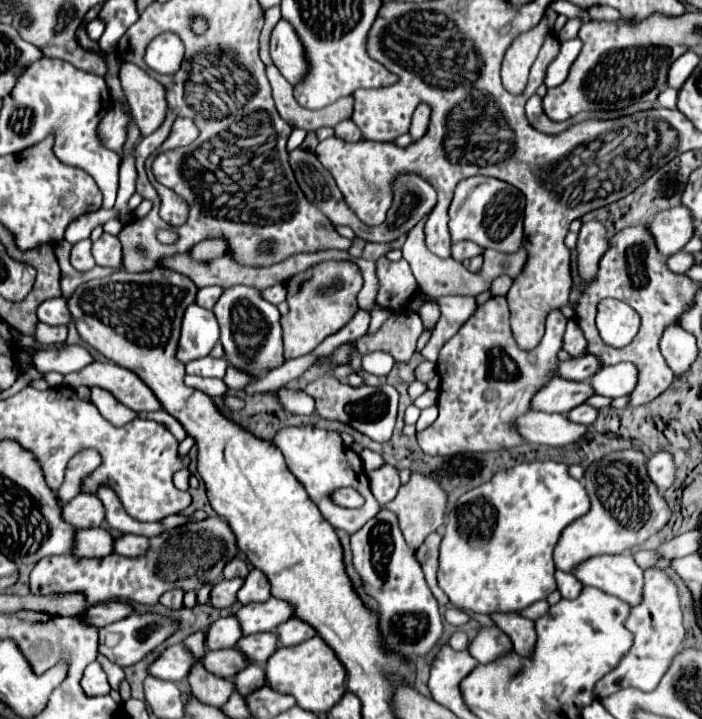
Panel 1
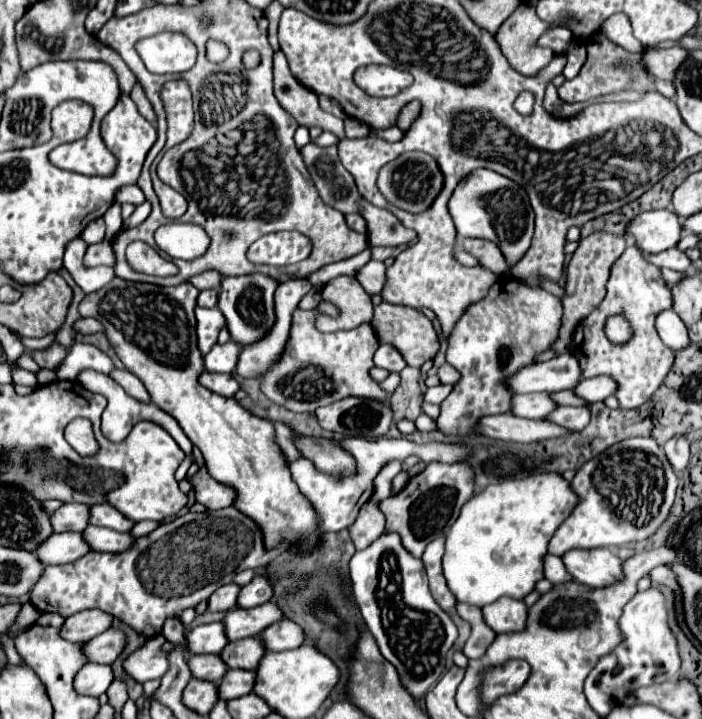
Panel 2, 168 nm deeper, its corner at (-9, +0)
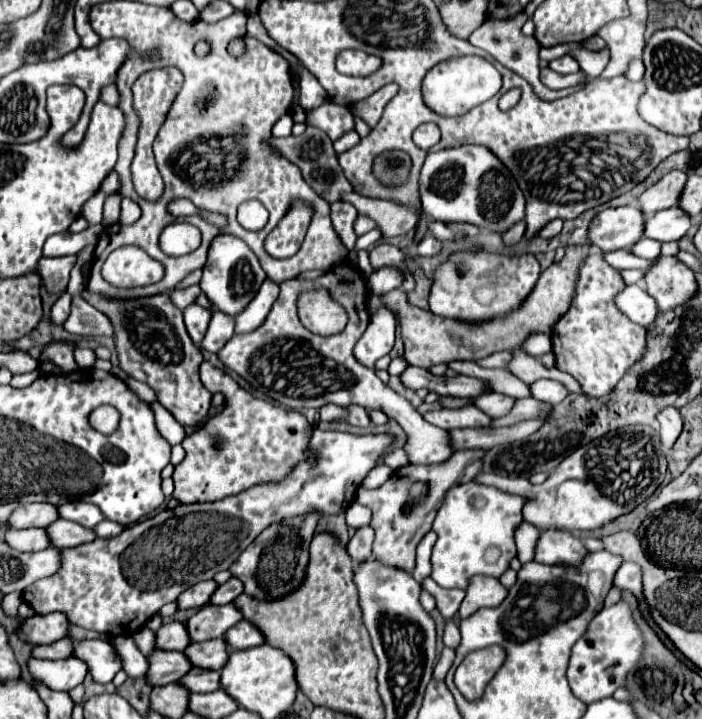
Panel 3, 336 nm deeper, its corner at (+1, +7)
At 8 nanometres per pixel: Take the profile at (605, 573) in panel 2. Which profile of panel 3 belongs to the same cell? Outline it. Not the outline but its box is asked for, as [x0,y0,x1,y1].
[535,530,589,568]

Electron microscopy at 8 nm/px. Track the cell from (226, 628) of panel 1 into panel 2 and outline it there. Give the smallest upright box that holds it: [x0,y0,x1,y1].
[185,623,227,655]

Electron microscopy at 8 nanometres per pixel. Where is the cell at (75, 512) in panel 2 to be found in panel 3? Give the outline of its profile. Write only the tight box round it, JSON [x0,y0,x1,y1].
[9,502,59,528]

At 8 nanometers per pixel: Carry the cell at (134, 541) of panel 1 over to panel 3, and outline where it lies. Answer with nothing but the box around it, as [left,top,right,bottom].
[47,518,97,548]

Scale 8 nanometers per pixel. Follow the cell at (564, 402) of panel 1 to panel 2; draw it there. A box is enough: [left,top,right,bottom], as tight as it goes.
[511,393,557,419]

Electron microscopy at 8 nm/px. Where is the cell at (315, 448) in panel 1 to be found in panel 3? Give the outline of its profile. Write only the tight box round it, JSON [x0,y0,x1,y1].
[347,526,373,562]

